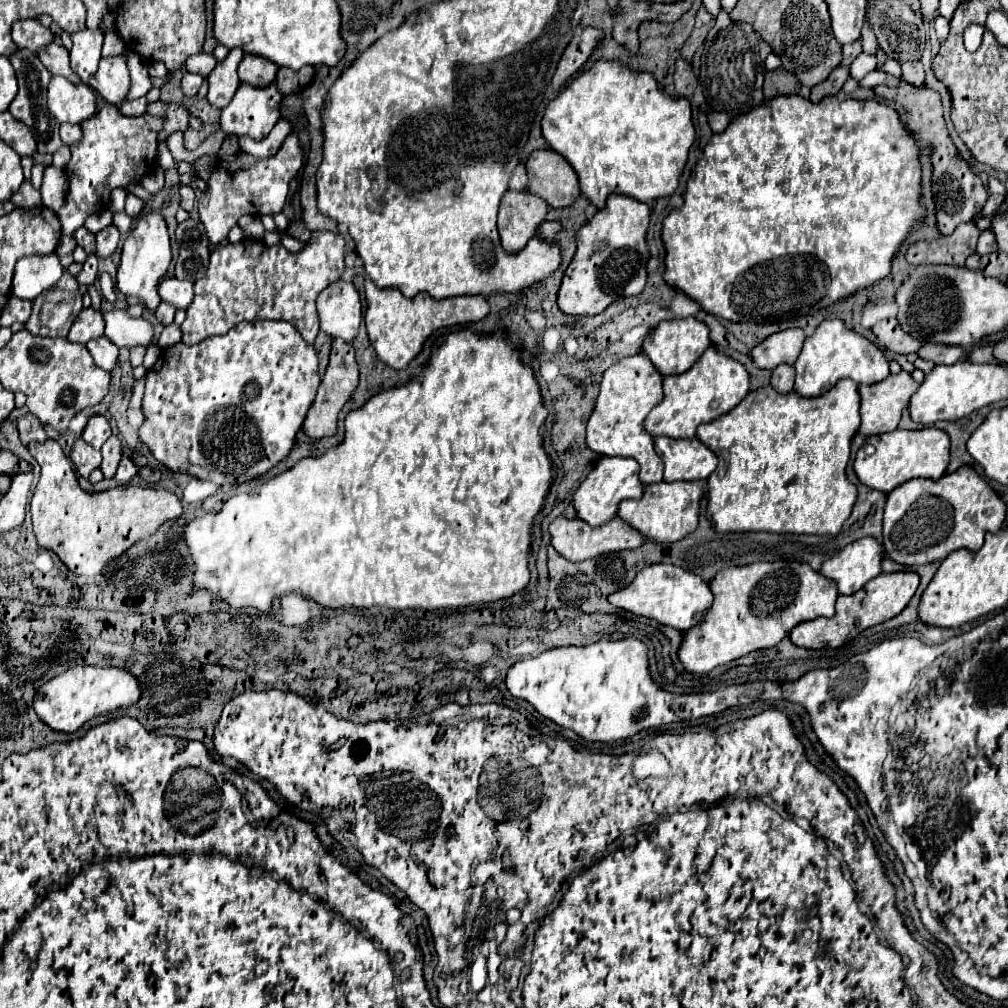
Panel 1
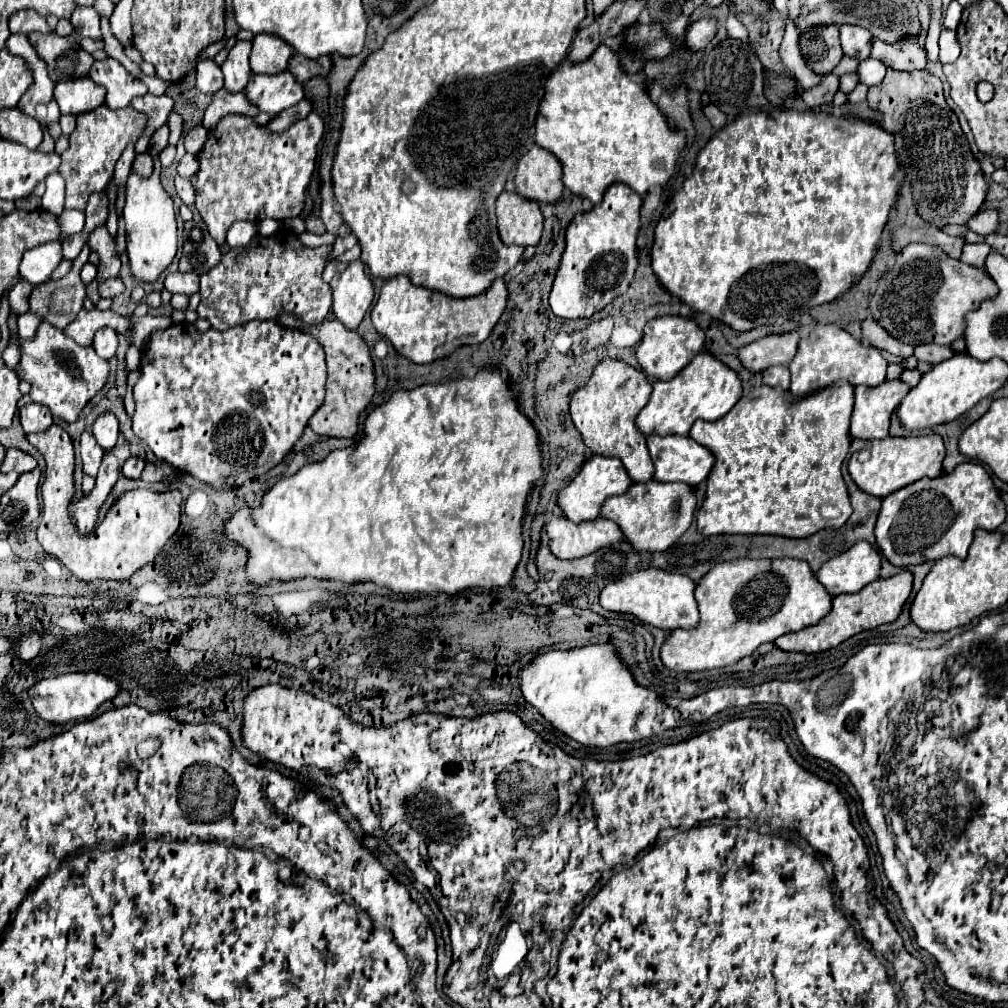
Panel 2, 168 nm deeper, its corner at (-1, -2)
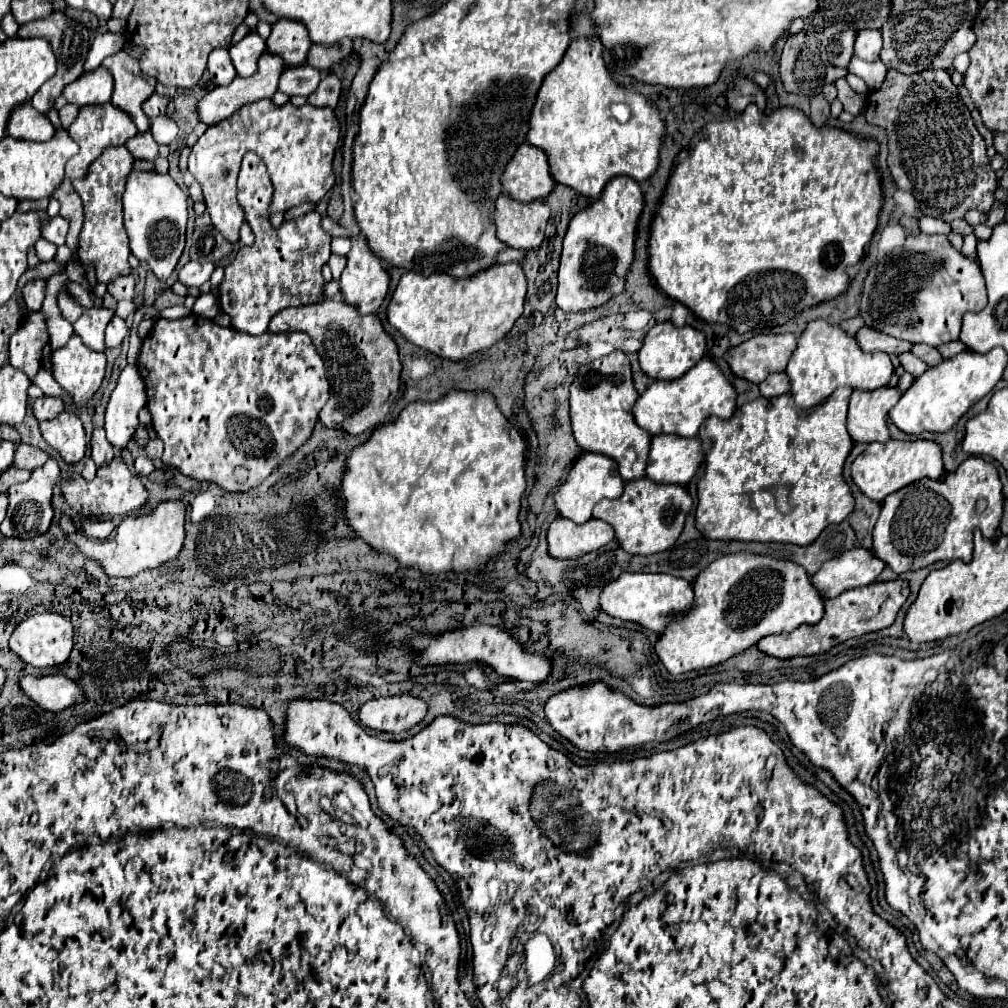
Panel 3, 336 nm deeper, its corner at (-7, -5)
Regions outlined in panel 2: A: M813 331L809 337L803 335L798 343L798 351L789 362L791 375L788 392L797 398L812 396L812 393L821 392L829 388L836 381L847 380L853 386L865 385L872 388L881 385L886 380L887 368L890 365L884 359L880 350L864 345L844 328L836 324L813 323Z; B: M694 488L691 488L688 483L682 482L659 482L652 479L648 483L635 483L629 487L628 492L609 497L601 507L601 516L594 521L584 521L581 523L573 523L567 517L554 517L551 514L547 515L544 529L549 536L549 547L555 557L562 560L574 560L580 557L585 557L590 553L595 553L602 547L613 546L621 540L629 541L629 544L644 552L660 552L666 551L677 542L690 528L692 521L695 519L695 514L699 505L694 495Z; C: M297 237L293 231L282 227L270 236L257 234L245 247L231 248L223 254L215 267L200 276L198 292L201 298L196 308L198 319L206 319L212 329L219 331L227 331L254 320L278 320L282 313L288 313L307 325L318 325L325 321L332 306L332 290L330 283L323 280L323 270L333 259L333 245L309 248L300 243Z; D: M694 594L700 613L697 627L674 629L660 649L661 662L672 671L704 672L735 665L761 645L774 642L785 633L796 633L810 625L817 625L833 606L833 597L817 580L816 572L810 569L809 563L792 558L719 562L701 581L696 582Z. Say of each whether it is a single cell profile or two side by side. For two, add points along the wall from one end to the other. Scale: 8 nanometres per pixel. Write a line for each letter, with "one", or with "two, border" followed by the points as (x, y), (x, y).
A: one
B: two, border (599, 516), (612, 520), (620, 528), (625, 539)
C: one
D: one

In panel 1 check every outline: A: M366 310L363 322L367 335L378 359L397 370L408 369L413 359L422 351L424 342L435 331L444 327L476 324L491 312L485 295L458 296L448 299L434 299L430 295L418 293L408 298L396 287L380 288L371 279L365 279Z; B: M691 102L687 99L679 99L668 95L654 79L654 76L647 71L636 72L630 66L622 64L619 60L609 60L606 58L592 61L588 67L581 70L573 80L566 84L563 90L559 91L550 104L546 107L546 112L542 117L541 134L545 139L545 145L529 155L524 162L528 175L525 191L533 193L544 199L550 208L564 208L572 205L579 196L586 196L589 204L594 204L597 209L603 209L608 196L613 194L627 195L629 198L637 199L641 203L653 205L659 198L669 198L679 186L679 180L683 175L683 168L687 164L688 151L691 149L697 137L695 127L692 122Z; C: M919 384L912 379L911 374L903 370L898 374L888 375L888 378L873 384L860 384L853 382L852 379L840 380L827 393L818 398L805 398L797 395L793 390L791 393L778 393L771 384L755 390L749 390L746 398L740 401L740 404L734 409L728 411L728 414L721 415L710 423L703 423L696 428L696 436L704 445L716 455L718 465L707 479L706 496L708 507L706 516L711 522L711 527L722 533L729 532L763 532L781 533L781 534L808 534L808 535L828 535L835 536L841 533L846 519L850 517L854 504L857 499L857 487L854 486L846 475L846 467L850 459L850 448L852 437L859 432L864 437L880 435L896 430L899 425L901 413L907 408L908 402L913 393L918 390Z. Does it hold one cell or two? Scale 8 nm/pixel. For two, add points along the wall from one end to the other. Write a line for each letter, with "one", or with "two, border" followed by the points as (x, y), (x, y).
A: one
B: two, border (545, 146), (555, 150), (573, 168), (577, 175), (579, 191), (582, 194)
C: two, border (858, 385), (857, 390), (860, 400), (858, 431)

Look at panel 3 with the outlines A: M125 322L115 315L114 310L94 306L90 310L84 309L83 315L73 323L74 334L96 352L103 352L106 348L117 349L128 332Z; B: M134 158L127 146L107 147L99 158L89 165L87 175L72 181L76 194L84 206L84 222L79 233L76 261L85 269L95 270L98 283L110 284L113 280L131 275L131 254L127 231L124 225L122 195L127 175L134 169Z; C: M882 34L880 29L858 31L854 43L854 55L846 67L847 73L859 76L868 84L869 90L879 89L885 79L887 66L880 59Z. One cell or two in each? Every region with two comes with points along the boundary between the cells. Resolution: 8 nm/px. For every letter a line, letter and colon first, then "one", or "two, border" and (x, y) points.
A: two, border (114, 314), (107, 322), (103, 332), (106, 347)
B: one
C: two, border (853, 55), (869, 61), (879, 59)

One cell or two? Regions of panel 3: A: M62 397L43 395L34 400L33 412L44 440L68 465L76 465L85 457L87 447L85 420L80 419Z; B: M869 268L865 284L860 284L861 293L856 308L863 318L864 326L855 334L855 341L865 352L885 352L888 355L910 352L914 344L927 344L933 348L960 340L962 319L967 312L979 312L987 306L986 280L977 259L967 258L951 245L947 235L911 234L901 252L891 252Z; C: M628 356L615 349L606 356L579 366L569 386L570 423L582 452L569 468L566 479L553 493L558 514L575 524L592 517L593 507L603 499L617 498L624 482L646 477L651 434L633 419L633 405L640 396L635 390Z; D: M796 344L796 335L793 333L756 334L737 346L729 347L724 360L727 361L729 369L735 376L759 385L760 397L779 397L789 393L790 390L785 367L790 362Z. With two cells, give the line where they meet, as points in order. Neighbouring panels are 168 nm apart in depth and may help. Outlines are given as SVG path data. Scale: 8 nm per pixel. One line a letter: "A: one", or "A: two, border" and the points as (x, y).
A: two, border (67, 407), (55, 417), (39, 421)
B: two, border (864, 325), (866, 324), (878, 331), (904, 339), (912, 344)
C: two, border (584, 451), (594, 451), (607, 455), (616, 464), (618, 473), (624, 481)
D: two, border (784, 371), (769, 373), (757, 384)

